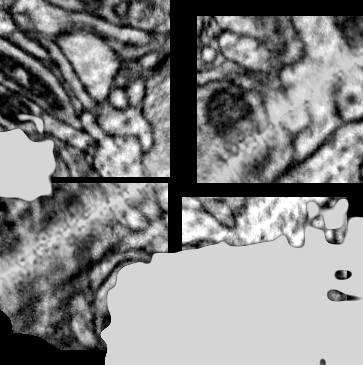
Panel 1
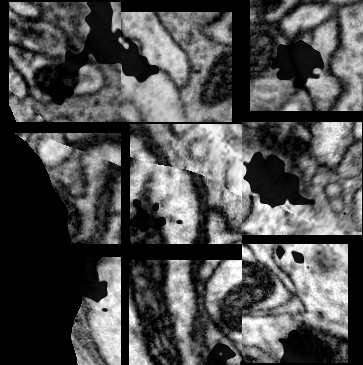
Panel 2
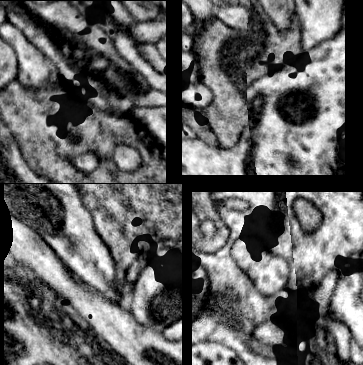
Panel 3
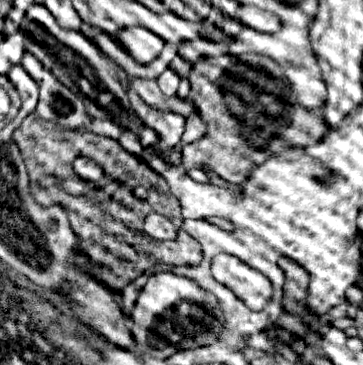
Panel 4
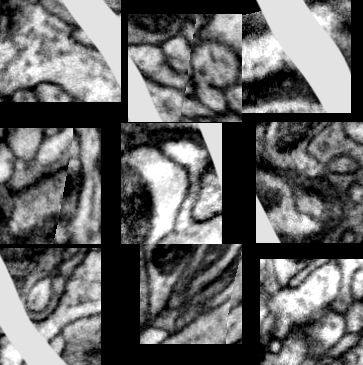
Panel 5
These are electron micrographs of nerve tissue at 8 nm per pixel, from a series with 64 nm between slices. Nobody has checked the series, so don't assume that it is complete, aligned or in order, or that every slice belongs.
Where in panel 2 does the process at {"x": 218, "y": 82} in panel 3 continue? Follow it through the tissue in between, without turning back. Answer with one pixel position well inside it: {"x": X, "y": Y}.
{"x": 225, "y": 88}

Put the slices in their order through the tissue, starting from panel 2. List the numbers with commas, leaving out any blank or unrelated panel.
2, 5, 1, 4, 3

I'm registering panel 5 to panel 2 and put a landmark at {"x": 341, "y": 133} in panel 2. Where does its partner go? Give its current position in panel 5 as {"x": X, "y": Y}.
{"x": 19, "y": 69}

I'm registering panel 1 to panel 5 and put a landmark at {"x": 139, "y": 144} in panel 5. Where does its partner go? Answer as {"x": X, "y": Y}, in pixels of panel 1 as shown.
{"x": 93, "y": 303}

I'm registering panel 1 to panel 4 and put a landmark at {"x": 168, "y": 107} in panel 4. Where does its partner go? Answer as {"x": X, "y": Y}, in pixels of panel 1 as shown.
{"x": 122, "y": 124}

